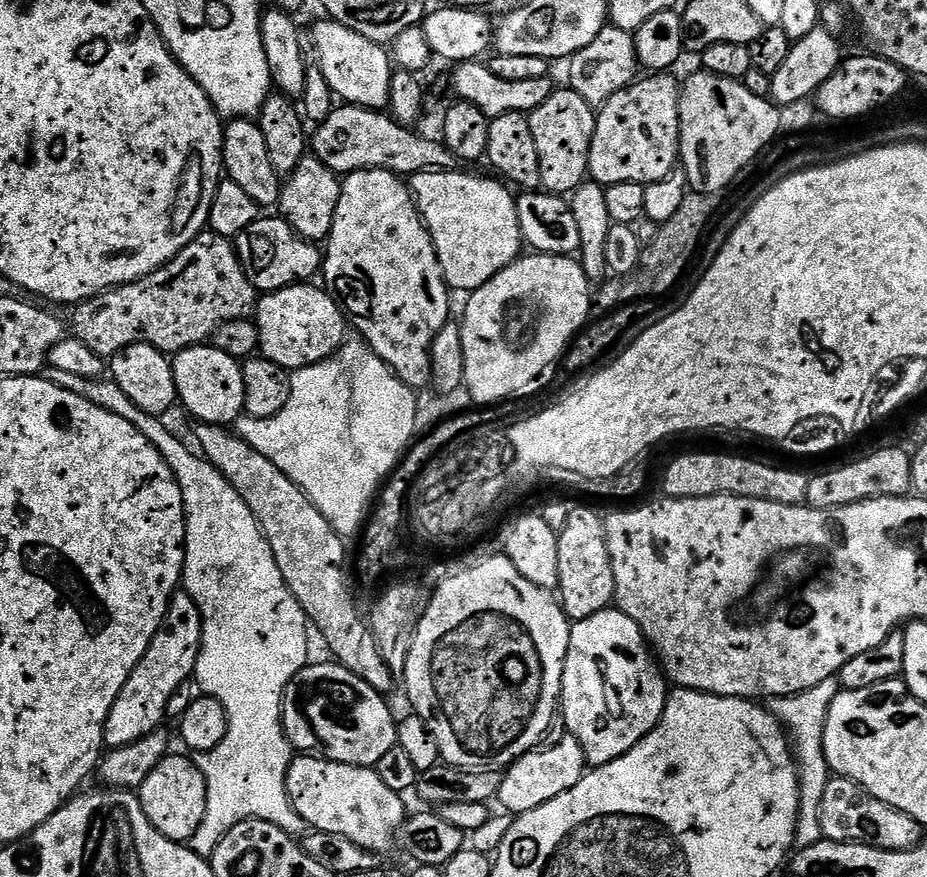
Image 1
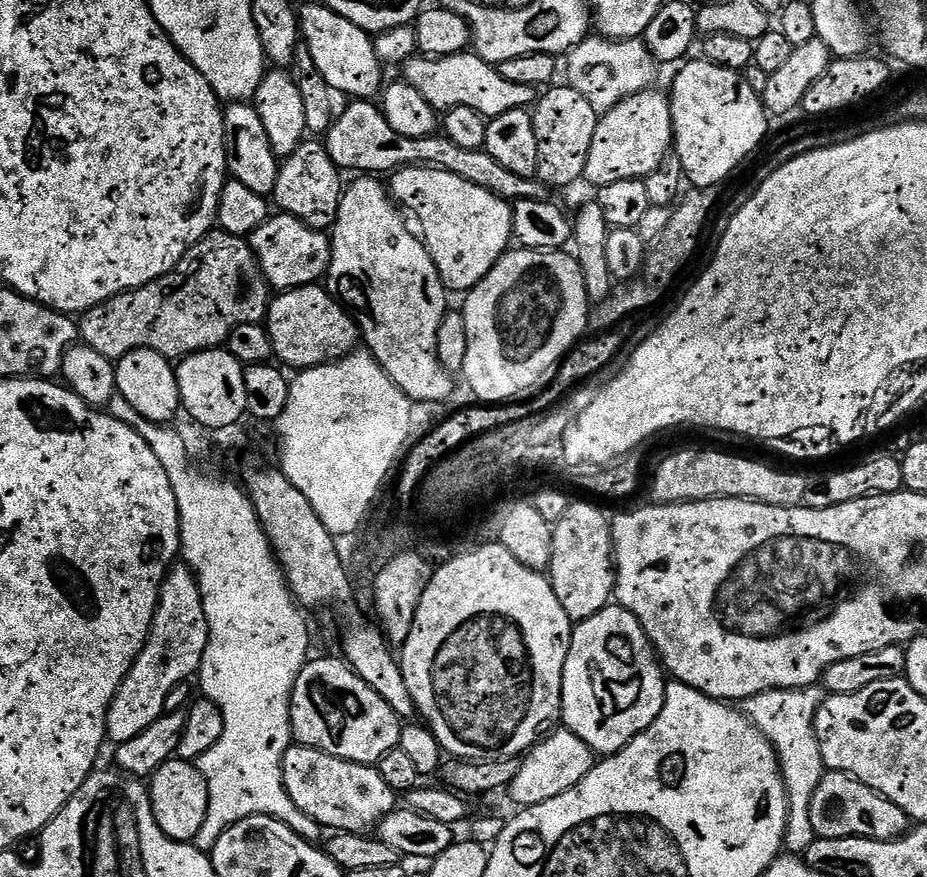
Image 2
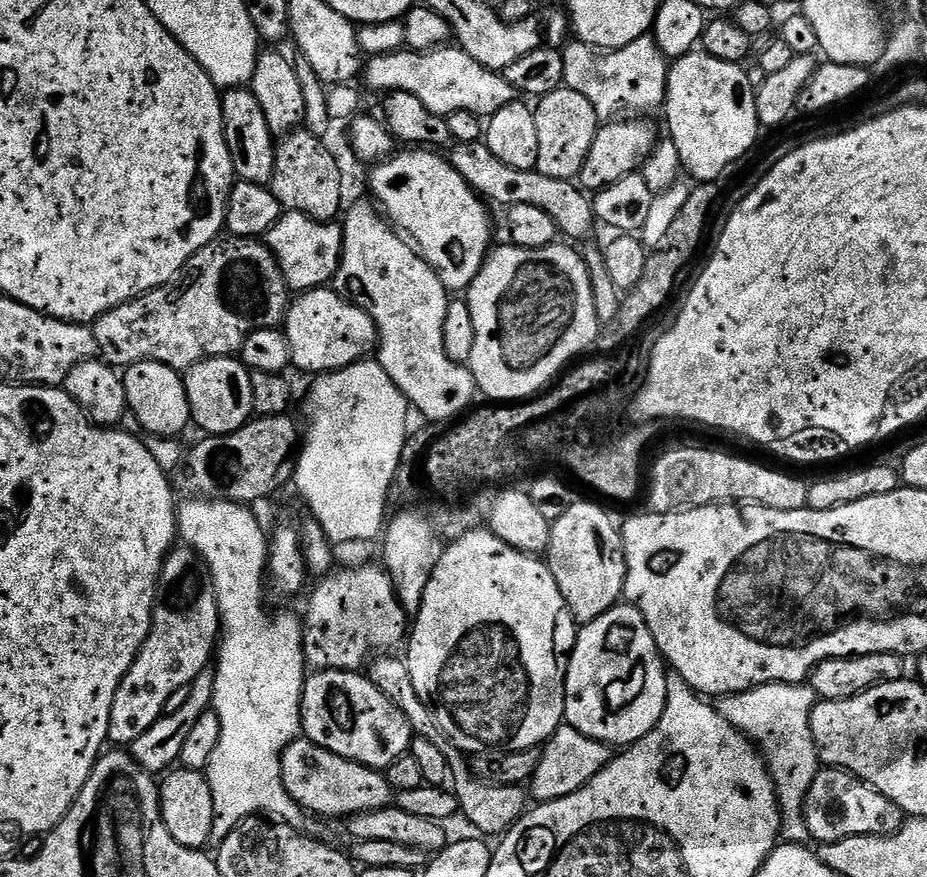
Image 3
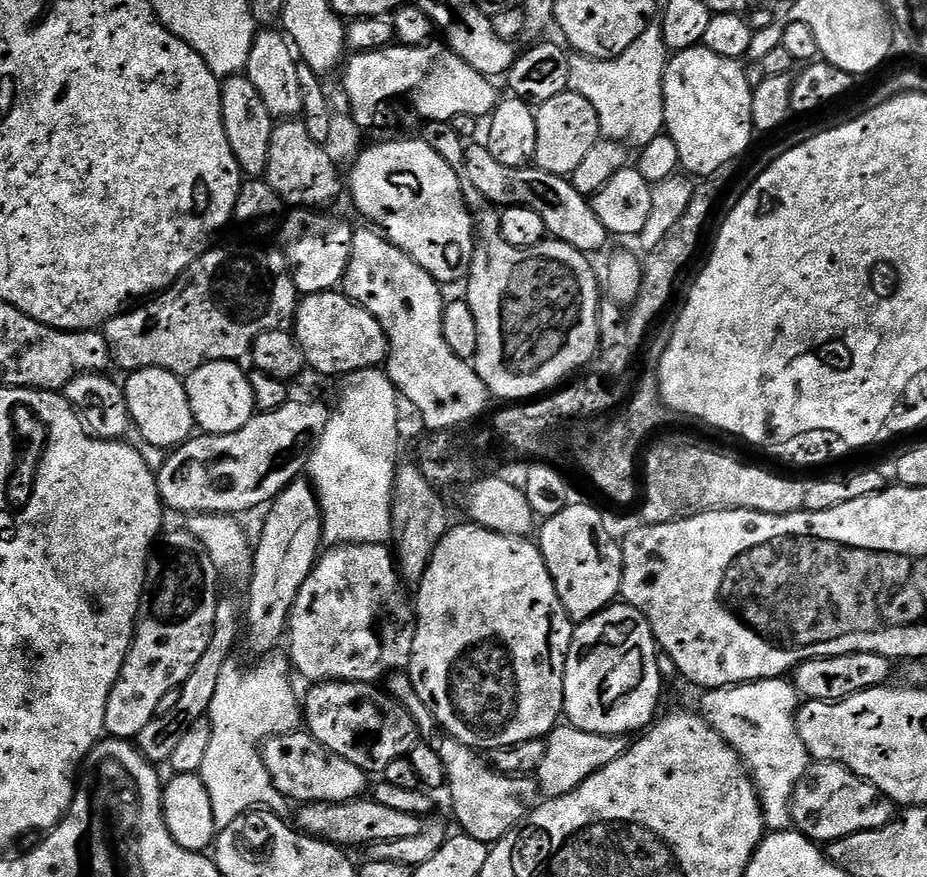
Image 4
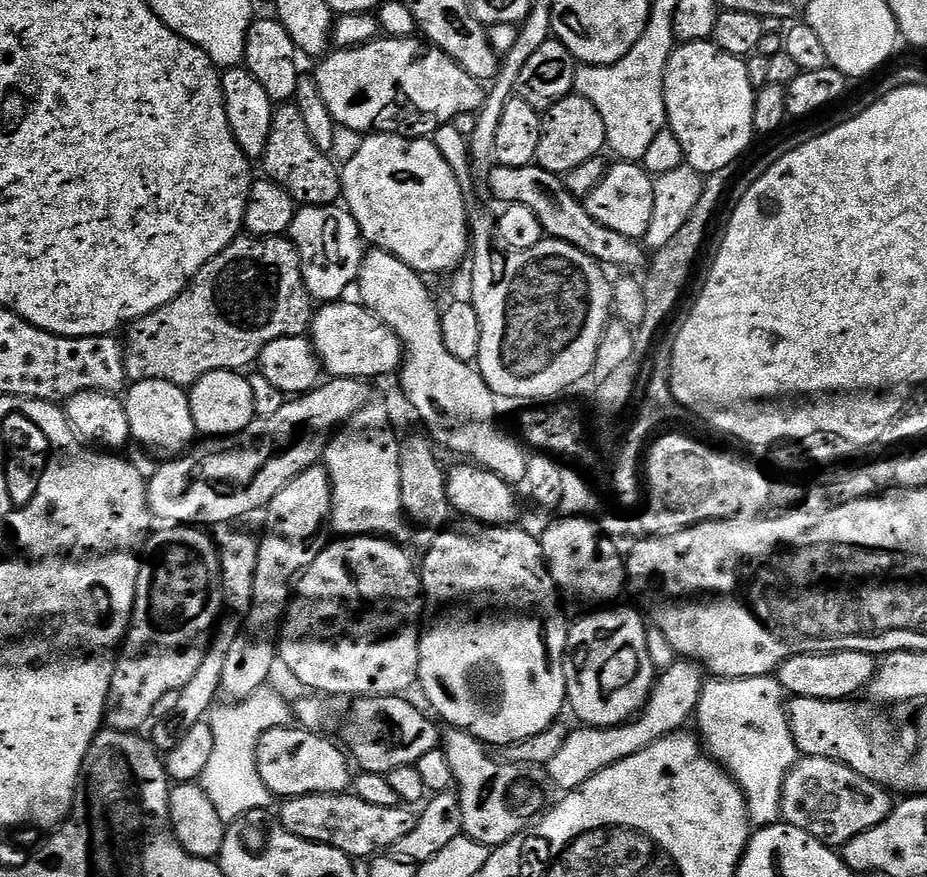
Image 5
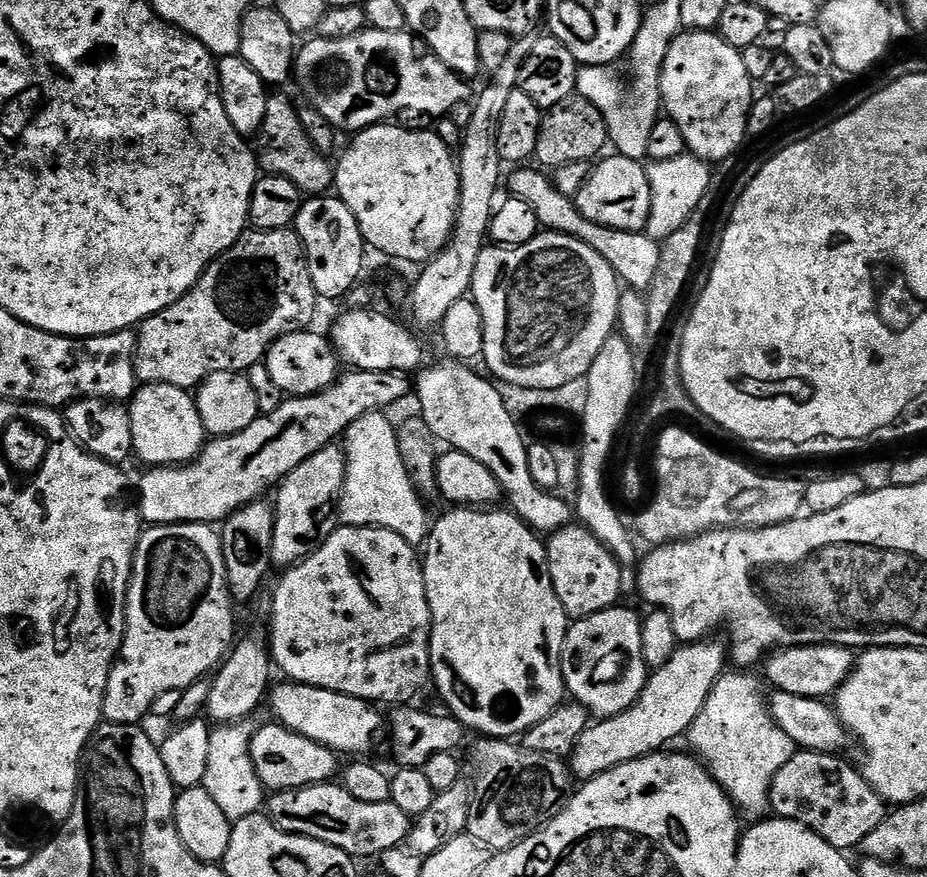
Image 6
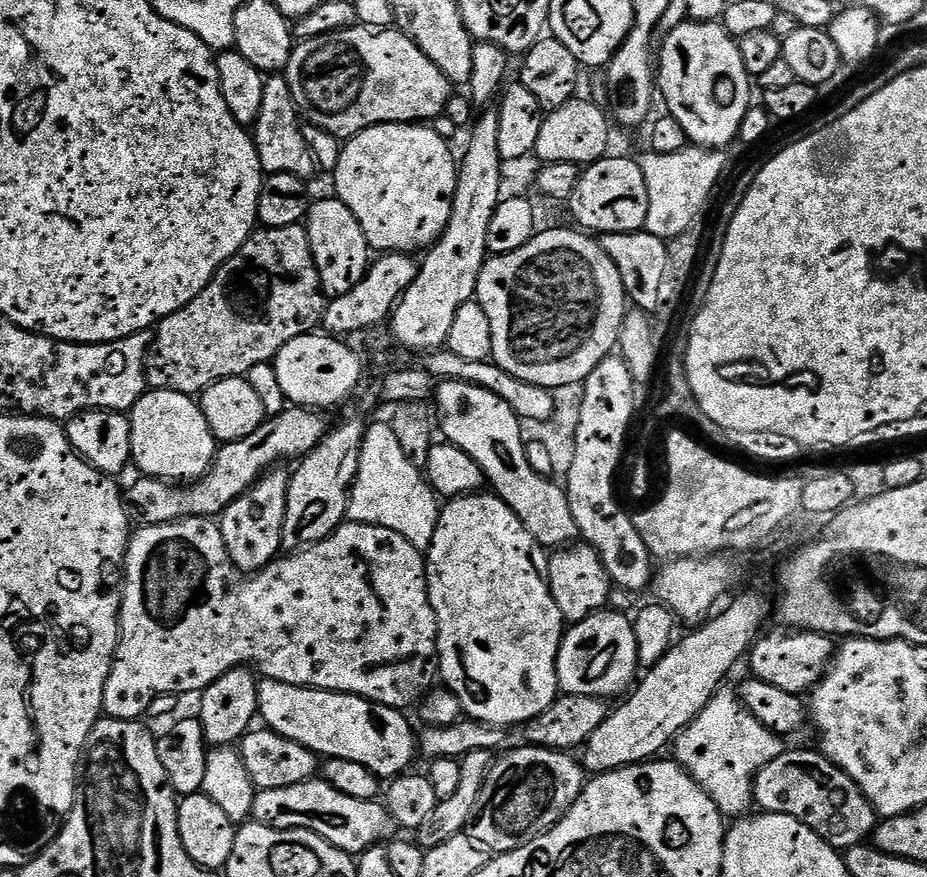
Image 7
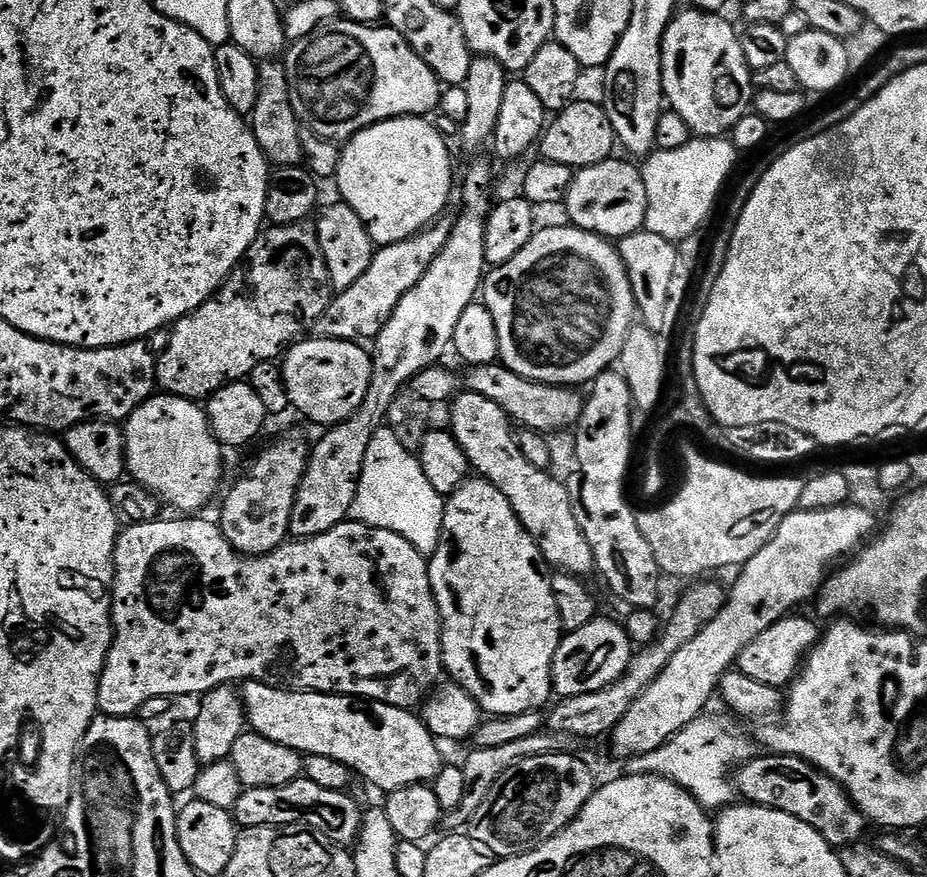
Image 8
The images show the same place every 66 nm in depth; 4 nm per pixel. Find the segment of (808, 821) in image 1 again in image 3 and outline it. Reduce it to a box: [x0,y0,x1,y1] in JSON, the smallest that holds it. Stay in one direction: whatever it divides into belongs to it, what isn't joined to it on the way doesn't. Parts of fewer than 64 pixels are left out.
[716,683,820,845]

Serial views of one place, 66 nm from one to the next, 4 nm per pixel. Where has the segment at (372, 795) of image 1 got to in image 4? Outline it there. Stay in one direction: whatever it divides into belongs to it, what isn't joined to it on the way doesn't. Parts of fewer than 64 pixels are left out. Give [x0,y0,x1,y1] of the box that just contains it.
[262,730,369,805]

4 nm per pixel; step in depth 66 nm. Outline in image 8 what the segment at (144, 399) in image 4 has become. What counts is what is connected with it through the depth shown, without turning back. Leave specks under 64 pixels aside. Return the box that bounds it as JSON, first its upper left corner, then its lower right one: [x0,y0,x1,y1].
[123,394,225,514]

